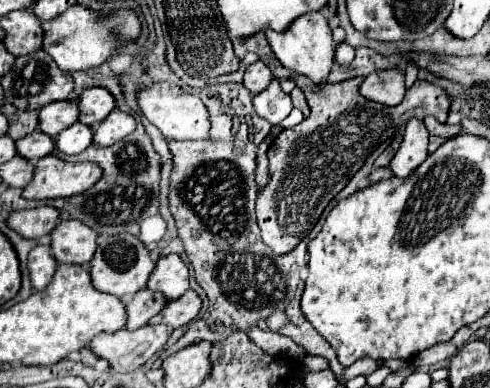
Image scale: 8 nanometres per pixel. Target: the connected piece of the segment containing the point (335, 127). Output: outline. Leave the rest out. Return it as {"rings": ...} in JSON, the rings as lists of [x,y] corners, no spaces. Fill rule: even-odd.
{"rings":[[[253,34],[241,42],[245,50],[255,52],[277,78],[293,78],[293,82],[303,90],[311,114],[301,124],[293,126],[293,136],[277,136],[269,146],[269,182],[257,194],[257,222],[261,228],[263,242],[275,252],[285,254],[293,250],[317,224],[323,208],[331,198],[345,188],[345,184],[357,174],[367,156],[383,142],[391,140],[397,130],[407,122],[407,116],[425,118],[435,116],[439,122],[447,120],[451,108],[451,96],[439,90],[433,82],[415,80],[407,90],[405,98],[397,106],[381,106],[379,102],[369,102],[361,98],[359,86],[363,78],[349,78],[339,84],[313,86],[303,74],[293,74],[277,62],[265,34]],[[319,130],[319,136],[309,136]]]}

